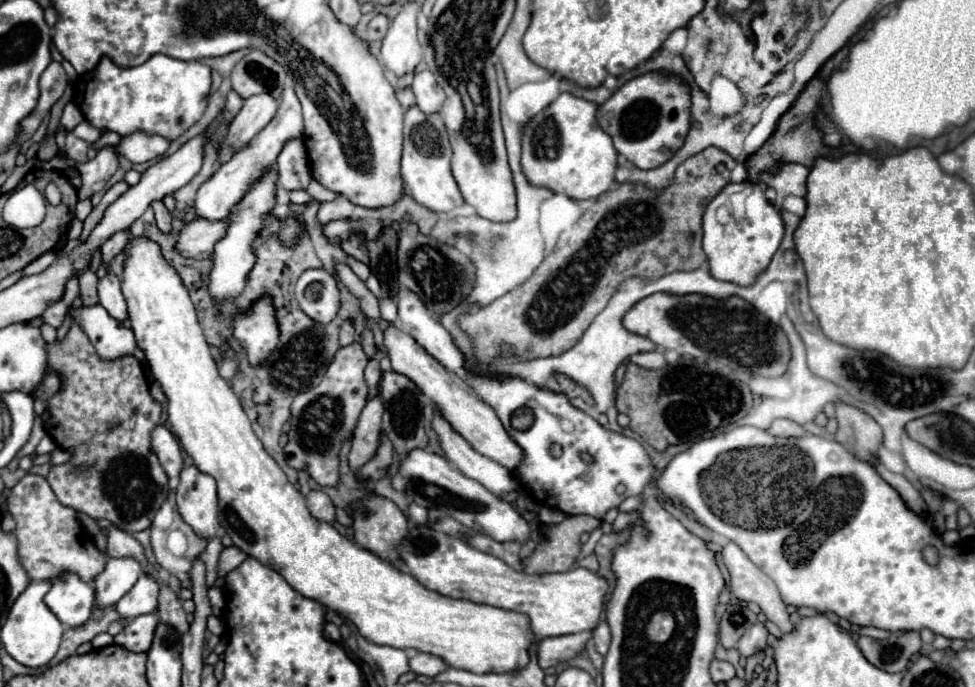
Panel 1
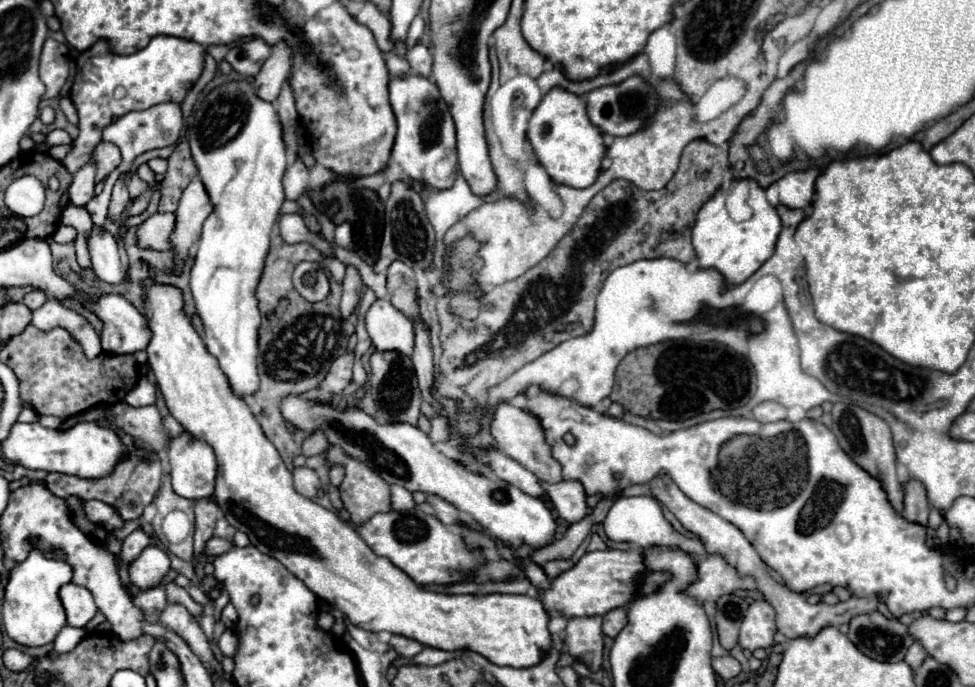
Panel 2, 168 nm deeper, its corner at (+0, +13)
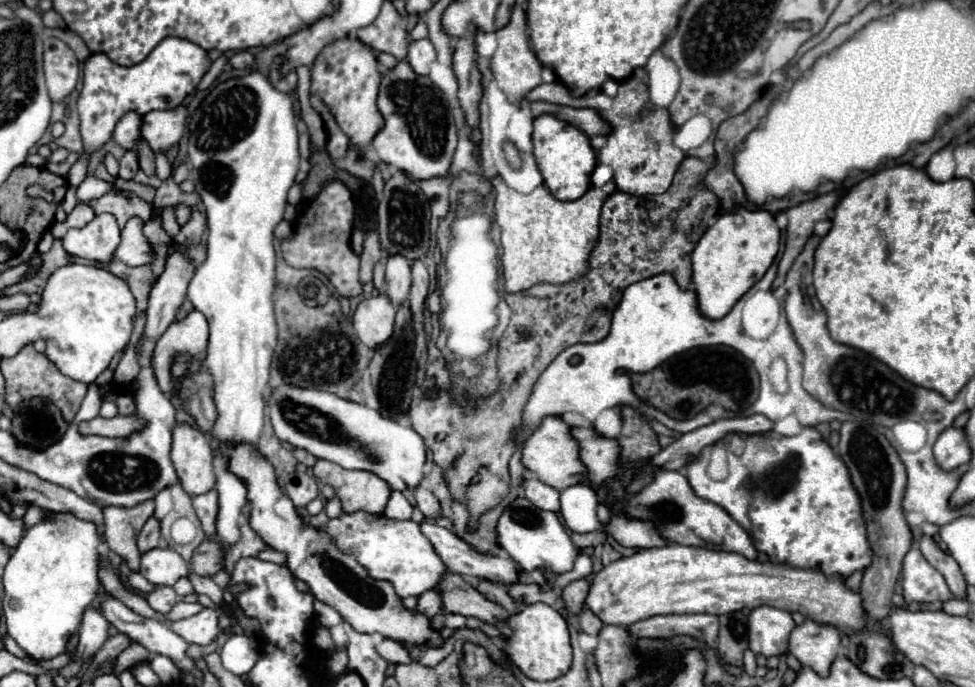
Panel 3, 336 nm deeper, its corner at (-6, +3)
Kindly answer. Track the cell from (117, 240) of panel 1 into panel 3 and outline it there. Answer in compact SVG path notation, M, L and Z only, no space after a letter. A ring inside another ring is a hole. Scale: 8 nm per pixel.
M128 150L128 152L122 156L122 160L120 160L120 174L118 174L118 176L120 176L122 180L132 180L136 172L138 172L138 156Z

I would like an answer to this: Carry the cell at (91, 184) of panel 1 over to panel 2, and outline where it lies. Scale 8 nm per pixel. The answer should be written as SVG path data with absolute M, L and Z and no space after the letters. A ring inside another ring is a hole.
M88 162L78 174L74 174L74 180L72 180L72 186L68 190L70 194L70 204L74 206L86 206L92 196L94 196L94 174L96 174L96 166L92 162Z

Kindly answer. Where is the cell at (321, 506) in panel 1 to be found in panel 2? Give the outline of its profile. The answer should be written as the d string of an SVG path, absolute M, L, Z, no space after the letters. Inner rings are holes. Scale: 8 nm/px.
M306 466L302 468L292 468L292 478L294 478L294 488L298 494L306 496L306 498L314 498L318 488L320 488L320 480L318 474Z

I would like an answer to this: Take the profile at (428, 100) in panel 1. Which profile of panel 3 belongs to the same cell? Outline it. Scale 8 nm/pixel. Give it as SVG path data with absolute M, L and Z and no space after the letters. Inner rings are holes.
M428 38L426 40L412 40L408 46L406 60L416 74L426 76L430 72L430 64L436 60L436 50Z

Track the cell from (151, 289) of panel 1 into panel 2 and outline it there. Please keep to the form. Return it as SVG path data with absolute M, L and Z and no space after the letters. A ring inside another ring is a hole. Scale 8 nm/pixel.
M152 280L144 282L146 302L144 314L152 328L152 340L146 348L148 364L156 374L158 388L166 400L170 414L198 440L204 440L214 448L218 460L216 474L216 500L224 510L226 520L236 528L248 534L252 546L260 548L260 552L280 560L296 578L300 578L318 598L336 606L344 612L350 622L358 628L370 632L392 632L412 638L424 646L440 648L440 650L460 650L468 648L498 666L512 668L530 668L536 666L544 654L552 648L552 636L548 630L550 614L544 610L544 604L538 598L526 594L486 594L486 596L450 596L430 590L420 590L418 584L412 584L400 568L396 568L390 560L376 556L368 544L360 538L356 530L352 530L346 522L342 522L334 512L318 506L310 498L300 496L292 488L292 474L284 466L274 444L264 436L260 424L252 416L246 402L238 396L232 396L232 388L228 388L228 380L224 380L224 372L216 364L216 358L204 348L204 342L192 328L188 316L182 306L182 292L174 286L152 284Z

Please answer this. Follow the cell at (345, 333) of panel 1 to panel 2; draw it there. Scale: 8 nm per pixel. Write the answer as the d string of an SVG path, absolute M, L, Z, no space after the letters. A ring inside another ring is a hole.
M346 266L346 278L342 282L342 302L340 302L340 310L342 316L350 316L354 312L354 306L360 300L360 292L362 292L362 278L358 274L358 270L354 266Z

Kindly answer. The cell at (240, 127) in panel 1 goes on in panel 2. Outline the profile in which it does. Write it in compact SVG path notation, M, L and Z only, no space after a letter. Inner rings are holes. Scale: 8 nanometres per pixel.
M282 40L272 46L272 56L264 62L262 70L254 78L256 94L262 100L274 102L276 96L280 94L280 88L284 86L284 80L290 74L290 68L292 68L292 50Z

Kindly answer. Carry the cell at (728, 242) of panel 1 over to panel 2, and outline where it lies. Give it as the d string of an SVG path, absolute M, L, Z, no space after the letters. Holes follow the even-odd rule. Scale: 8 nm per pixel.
M735 179L728 190L718 189L696 218L692 246L700 268L714 268L722 274L724 286L738 286L750 278L772 254L780 234L780 218L768 204L764 190L752 179Z

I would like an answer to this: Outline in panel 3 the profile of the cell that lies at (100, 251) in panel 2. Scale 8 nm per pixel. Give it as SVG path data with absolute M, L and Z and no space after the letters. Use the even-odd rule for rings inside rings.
M100 214L84 228L70 228L64 236L64 250L72 256L108 264L120 242L120 228L112 214Z

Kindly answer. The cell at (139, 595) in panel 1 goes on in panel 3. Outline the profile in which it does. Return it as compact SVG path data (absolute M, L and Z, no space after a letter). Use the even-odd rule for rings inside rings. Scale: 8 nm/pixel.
M154 548L142 554L140 574L154 586L172 586L188 574L188 564L172 548Z

